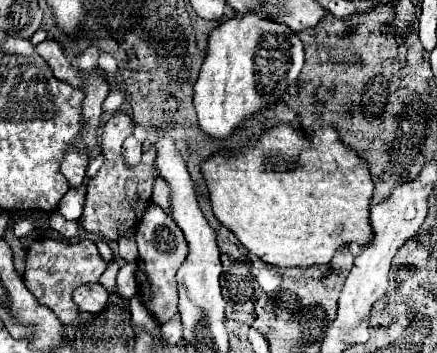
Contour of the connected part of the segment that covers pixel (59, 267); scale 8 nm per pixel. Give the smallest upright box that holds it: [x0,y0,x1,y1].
[24,238,106,326]

